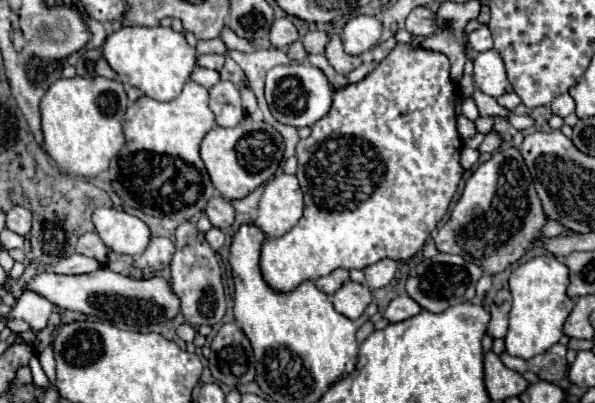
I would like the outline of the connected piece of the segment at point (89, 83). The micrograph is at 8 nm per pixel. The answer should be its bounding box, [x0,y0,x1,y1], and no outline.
[42,78,128,178]

